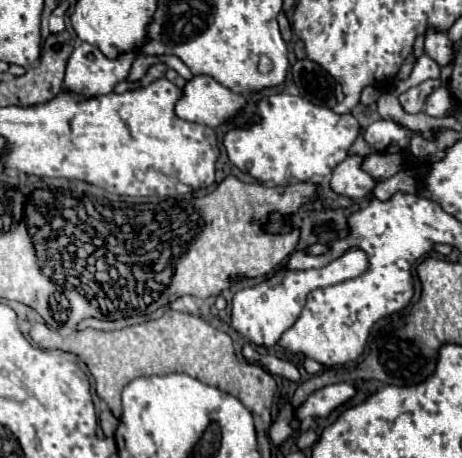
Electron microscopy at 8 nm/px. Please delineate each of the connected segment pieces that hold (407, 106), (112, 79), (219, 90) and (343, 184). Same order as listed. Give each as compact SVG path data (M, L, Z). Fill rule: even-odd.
M425 80L425 82L421 82L419 86L413 86L413 88L409 88L407 92L403 92L403 94L399 96L399 102L401 102L403 110L409 112L409 114L421 112L421 110L423 110L423 104L425 104L425 98L427 98L433 90L437 90L439 86L441 86L439 80Z
M83 42L67 62L63 88L81 96L101 96L113 92L115 84L125 80L137 54L123 54L115 60L103 56L95 46Z
M195 76L191 82L185 84L183 88L183 96L175 106L175 112L179 118L189 120L189 122L197 122L197 124L205 124L211 128L217 128L229 120L233 120L245 106L245 98L239 94L233 94L229 88L221 86L219 82L215 82L211 76Z
M359 154L347 156L333 170L331 190L341 196L347 196L351 200L359 200L359 198L371 194L375 188L375 180L367 172L363 172L361 164L363 164L363 156L359 156Z

